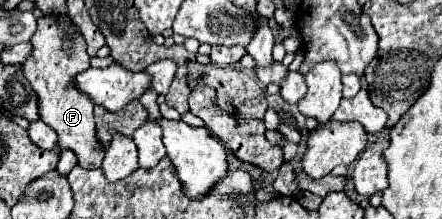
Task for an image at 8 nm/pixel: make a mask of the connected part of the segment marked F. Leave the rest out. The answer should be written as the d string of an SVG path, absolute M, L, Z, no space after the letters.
M51 16L39 18L37 24L39 24L37 32L31 38L33 54L23 64L23 72L39 98L39 116L47 126L51 126L57 132L57 136L59 136L57 150L75 152L79 166L83 166L83 168L101 168L105 148L97 140L97 130L95 130L95 122L93 122L93 102L71 86L71 80L75 78L75 74L89 68L91 58L87 54L85 40L81 36L77 36L73 50L67 56L67 52L63 52L63 48L61 48L65 28L59 22L55 22L55 18L51 18Z

